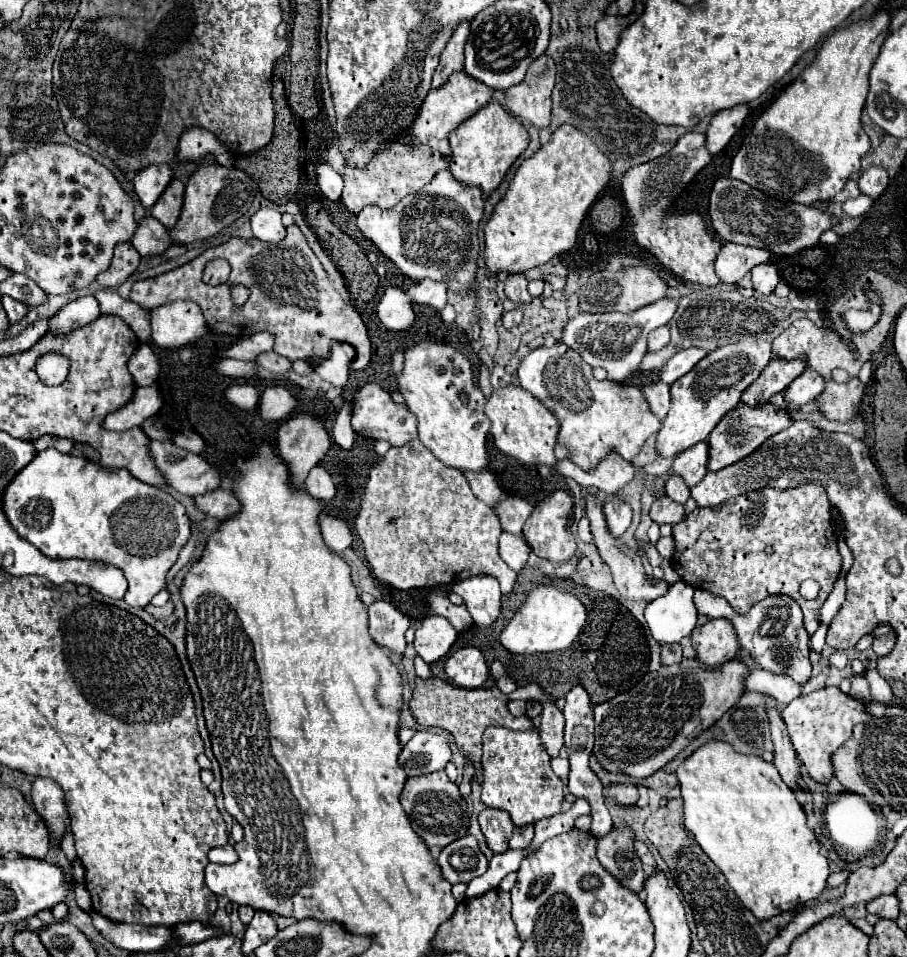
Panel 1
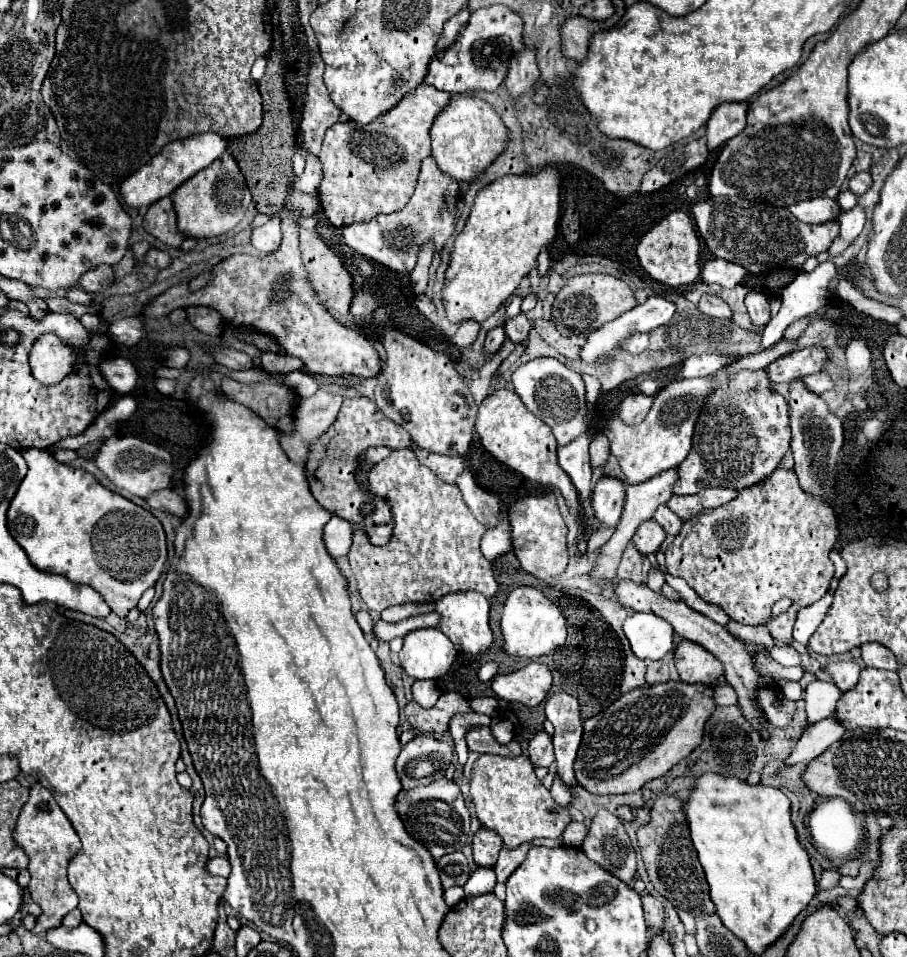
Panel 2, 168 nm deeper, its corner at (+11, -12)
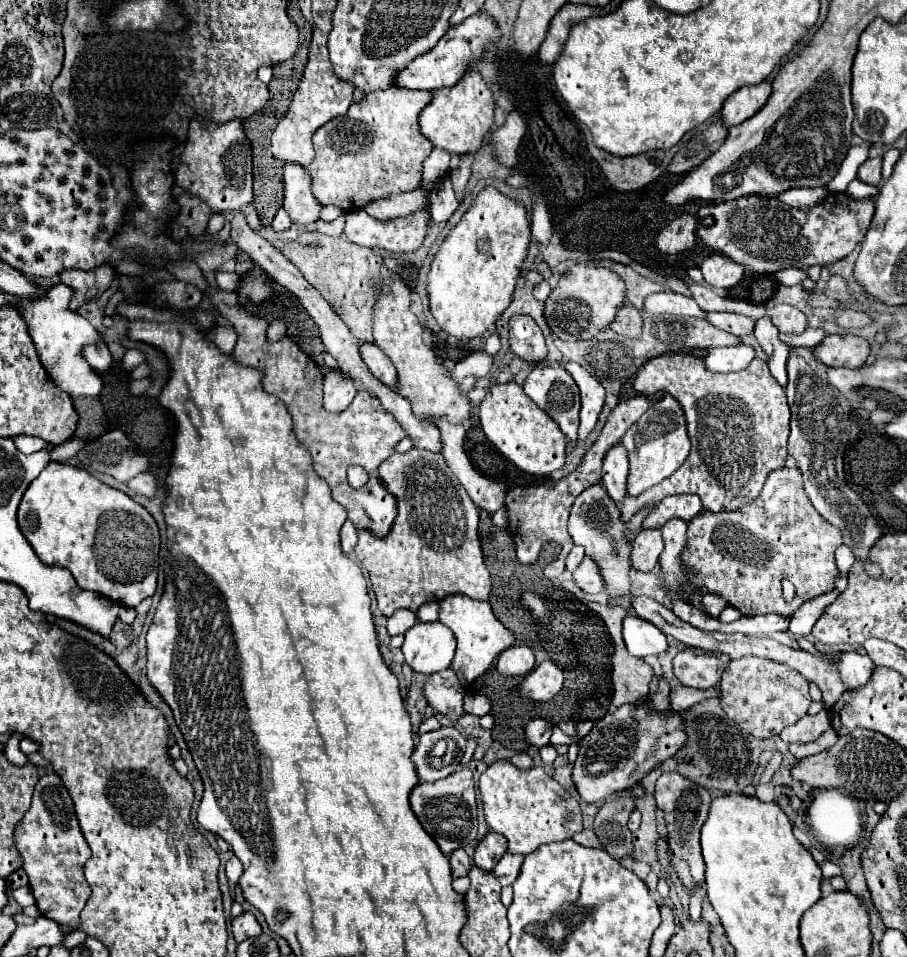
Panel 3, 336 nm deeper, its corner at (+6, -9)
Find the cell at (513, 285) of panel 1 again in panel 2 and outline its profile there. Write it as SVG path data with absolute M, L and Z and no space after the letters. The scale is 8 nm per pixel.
M520 313L520 315L516 315L516 317L506 319L504 331L506 331L506 335L508 335L514 343L520 343L520 341L524 341L524 339L528 337L528 333L530 333L530 321L526 319L524 313Z

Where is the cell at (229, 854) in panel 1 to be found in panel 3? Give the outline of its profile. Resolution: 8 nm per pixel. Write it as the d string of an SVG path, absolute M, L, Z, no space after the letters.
M231 856L231 858L227 860L227 878L229 878L229 882L237 884L237 880L239 880L241 874L243 874L243 866L241 866L241 862L239 862L235 856Z

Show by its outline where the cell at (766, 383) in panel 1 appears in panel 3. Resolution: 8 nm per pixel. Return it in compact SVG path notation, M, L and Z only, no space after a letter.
M847 334L847 336L827 336L827 340L815 348L815 358L827 366L845 366L845 368L861 368L869 354L871 344L865 338Z

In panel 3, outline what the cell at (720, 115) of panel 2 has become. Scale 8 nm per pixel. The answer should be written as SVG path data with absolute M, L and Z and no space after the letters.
M759 82L759 84L753 84L753 86L745 86L745 88L739 88L731 98L725 100L723 104L723 110L721 110L721 116L723 116L723 122L727 124L727 128L735 126L735 124L741 124L745 122L747 118L751 118L753 114L757 114L767 98L771 96L771 82Z

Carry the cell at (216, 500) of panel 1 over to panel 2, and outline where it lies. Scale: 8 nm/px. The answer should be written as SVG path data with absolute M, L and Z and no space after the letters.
M160 491L160 493L154 493L154 495L150 495L146 501L148 501L150 507L168 511L170 515L176 515L176 517L180 517L180 519L184 519L184 517L188 515L186 499L180 497L180 495L174 493L174 491Z

